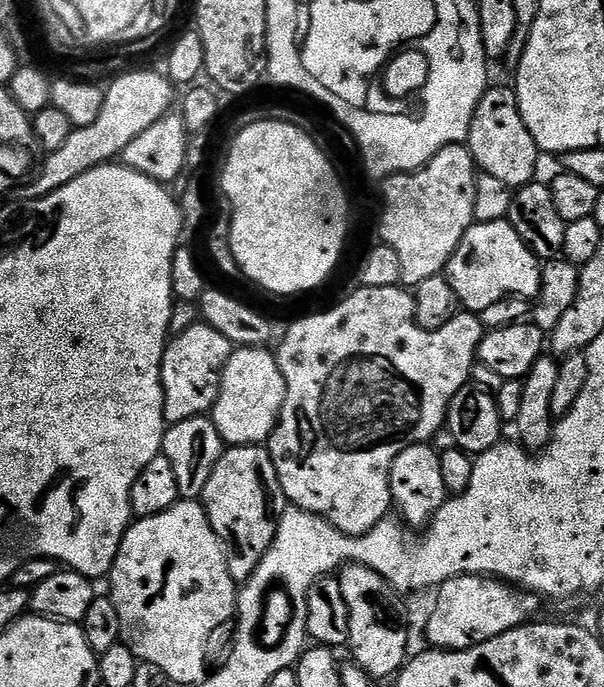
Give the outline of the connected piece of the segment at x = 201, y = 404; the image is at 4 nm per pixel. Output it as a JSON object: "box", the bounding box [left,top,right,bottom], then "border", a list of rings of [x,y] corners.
{"box":[162,322,234,425],"border":[[[197,322],[190,330],[172,336],[162,358],[165,425],[186,422],[186,418],[208,416],[220,393],[226,362],[232,357],[234,345],[209,324]]]}

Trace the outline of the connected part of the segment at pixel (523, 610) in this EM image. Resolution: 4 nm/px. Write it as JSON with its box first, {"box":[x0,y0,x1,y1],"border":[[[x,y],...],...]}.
{"box":[424,576,537,652],"border":[[[455,576],[435,589],[436,601],[428,612],[424,632],[433,649],[464,652],[506,630],[529,623],[536,612],[537,597],[491,576]]]}

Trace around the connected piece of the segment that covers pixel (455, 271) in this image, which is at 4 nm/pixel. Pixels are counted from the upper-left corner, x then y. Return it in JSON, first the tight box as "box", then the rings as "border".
{"box":[446,219,541,314],"border":[[[502,219],[481,224],[473,223],[472,227],[466,230],[458,250],[454,250],[446,275],[450,286],[454,286],[454,294],[458,294],[461,309],[473,314],[484,314],[487,308],[494,307],[499,300],[504,300],[507,296],[536,297],[540,289],[541,267],[538,257],[524,245],[522,238],[518,238],[518,230],[514,230],[514,226],[510,226],[507,219]]]}

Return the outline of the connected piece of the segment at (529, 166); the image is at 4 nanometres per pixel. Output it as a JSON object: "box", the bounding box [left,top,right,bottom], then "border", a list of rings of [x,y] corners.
{"box":[466,86,542,190],"border":[[[492,86],[485,92],[478,102],[478,110],[474,110],[466,146],[472,151],[472,157],[480,172],[494,174],[494,178],[506,182],[506,186],[513,190],[537,179],[536,163],[542,159],[542,153],[536,147],[530,130],[526,130],[526,122],[522,122],[516,94],[511,87]]]}

